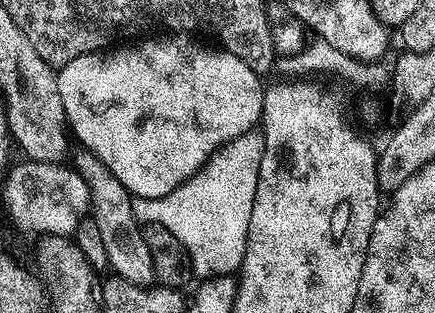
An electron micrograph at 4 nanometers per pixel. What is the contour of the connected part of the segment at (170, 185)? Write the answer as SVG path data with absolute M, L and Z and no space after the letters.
M190 36L162 37L166 38L76 56L57 71L60 104L64 104L69 133L81 149L99 158L134 198L168 196L218 149L255 129L262 120L263 79L240 56L221 48L209 50Z

